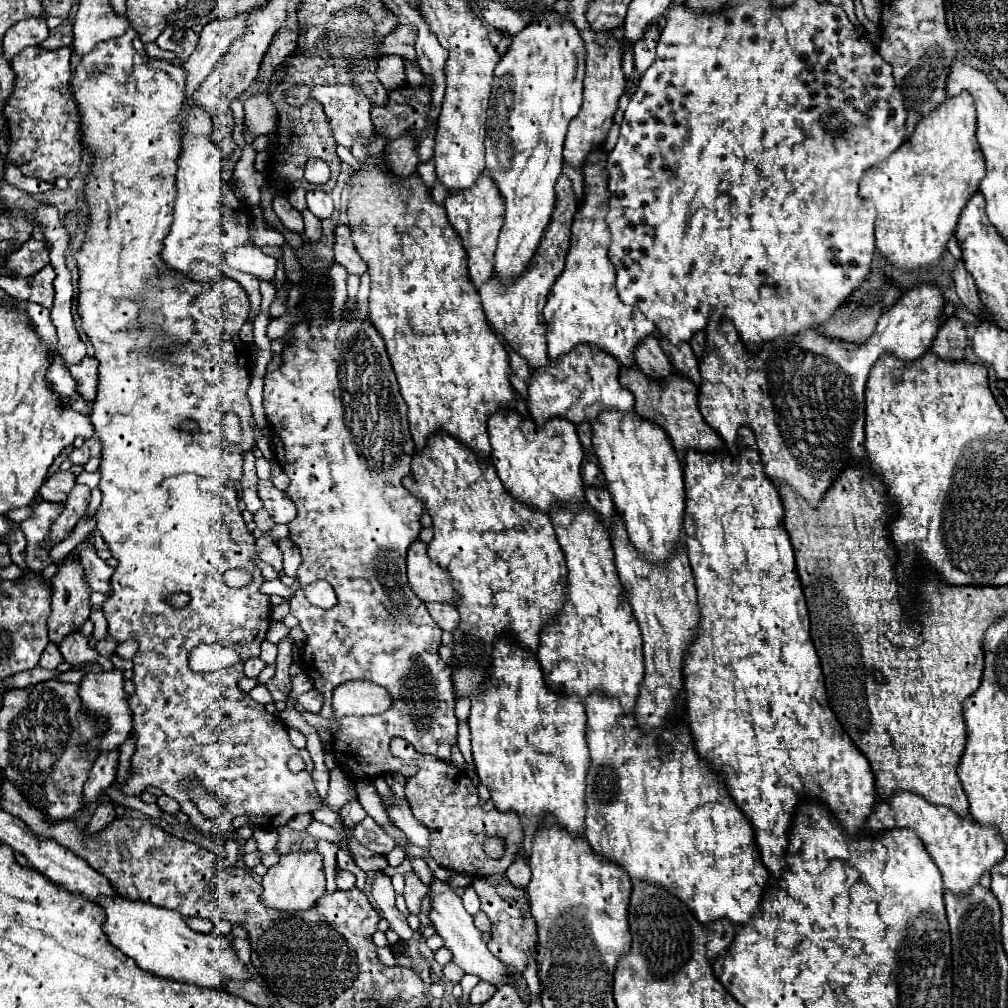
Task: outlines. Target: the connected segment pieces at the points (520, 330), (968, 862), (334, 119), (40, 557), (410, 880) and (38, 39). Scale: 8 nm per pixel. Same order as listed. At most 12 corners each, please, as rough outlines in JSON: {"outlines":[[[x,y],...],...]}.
{"outlines":[[[571,180],[511,286],[479,288],[487,322],[533,370],[549,364],[543,306],[577,212]],[[901,790],[869,834],[915,830],[959,898],[1005,858],[993,828]],[[293,84],[285,102],[323,104],[337,144],[373,136],[369,100],[347,84]],[[35,504],[21,522],[25,562],[41,572],[51,562],[49,532],[63,506]],[[415,872],[405,876],[405,900],[413,914],[419,914],[421,896],[427,886]],[[45,18],[17,22],[3,36],[11,62],[23,48],[39,46],[49,28]]]}

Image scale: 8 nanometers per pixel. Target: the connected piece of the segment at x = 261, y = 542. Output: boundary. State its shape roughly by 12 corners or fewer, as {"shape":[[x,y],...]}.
{"shape":[[273,538],[255,540],[257,554],[277,572],[283,570],[283,556]]}

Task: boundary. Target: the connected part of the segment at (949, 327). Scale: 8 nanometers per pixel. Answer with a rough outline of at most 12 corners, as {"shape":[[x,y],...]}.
{"shape":[[951,316],[937,332],[931,352],[961,362],[967,346],[963,322]]}

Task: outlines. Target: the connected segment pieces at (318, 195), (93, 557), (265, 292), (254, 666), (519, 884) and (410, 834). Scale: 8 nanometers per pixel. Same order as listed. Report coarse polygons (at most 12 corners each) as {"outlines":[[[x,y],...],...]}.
{"outlines":[[[323,190],[307,192],[307,208],[331,218],[333,200]],[[91,536],[77,544],[89,588],[109,594],[113,568],[97,556]],[[260,280],[260,309],[269,309],[275,299],[272,282]],[[249,658],[245,662],[245,676],[257,678],[265,662],[261,658]],[[517,854],[505,876],[515,888],[525,890],[531,870],[525,854]],[[393,798],[387,808],[391,822],[409,844],[429,848],[431,832],[409,810]]]}

